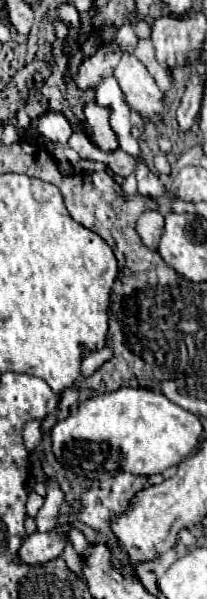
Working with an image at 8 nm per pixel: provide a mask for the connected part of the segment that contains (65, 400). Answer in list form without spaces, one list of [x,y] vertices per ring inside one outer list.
[[[75,383],[75,385],[73,385],[73,389],[69,389],[69,391],[65,391],[65,393],[61,395],[58,408],[69,409],[71,405],[75,405],[75,403],[77,403],[77,391],[79,391],[79,383]]]

